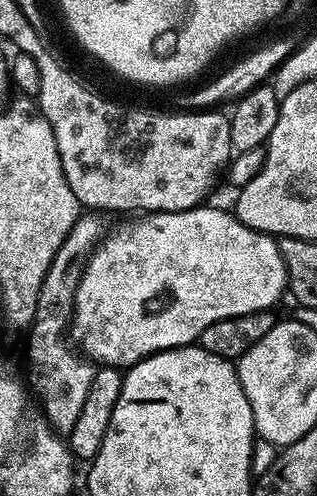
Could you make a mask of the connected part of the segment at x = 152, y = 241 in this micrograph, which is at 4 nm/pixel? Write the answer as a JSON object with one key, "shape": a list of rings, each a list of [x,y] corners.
{"shape":[[[203,205],[193,207],[187,211],[155,211],[143,214],[135,223],[124,226],[122,229],[107,234],[95,247],[90,259],[86,262],[84,273],[80,277],[80,285],[76,289],[74,298],[74,314],[70,316],[68,335],[76,344],[77,350],[81,351],[87,359],[93,359],[95,364],[104,367],[117,367],[129,369],[140,360],[149,355],[155,355],[157,351],[167,351],[177,347],[189,347],[197,344],[202,338],[204,329],[216,325],[216,321],[224,321],[232,317],[244,317],[248,313],[268,311],[277,308],[282,295],[287,294],[288,284],[286,281],[286,266],[284,257],[280,257],[278,239],[273,235],[266,235],[263,231],[253,231],[248,225],[244,225],[238,216],[229,210],[221,211],[218,207]]]}

